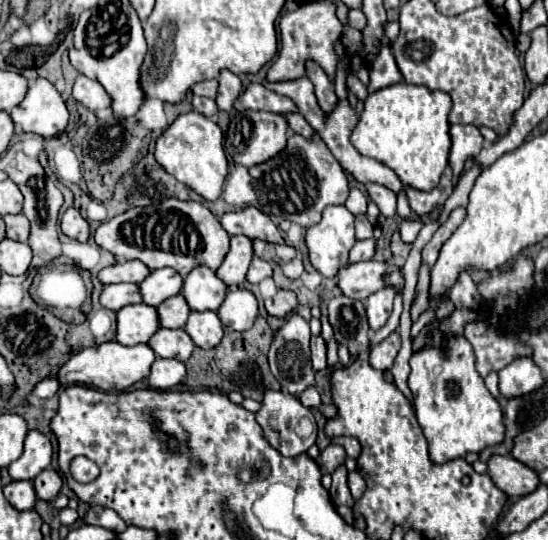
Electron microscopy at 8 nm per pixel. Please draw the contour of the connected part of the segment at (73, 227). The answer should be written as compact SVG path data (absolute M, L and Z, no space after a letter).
M68 207L66 213L62 215L62 221L60 221L60 229L64 235L80 241L80 243L86 243L88 237L90 237L90 229L88 229L88 221L78 213L78 209L74 207Z

